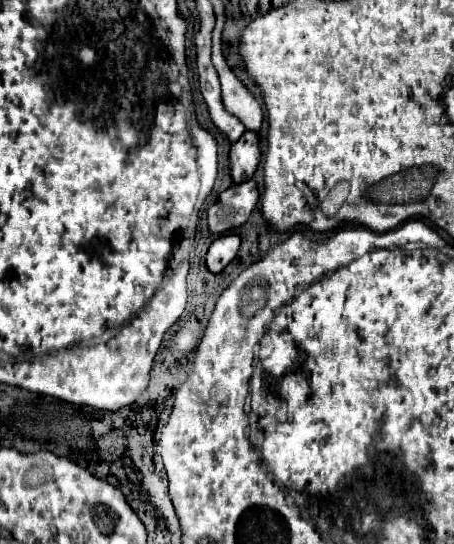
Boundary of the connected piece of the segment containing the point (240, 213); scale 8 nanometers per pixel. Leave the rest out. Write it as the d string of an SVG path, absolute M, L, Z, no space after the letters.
M253 179L229 187L219 195L219 201L211 205L207 211L211 233L225 233L229 229L243 225L255 211L257 203L259 189Z

